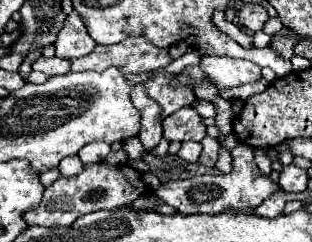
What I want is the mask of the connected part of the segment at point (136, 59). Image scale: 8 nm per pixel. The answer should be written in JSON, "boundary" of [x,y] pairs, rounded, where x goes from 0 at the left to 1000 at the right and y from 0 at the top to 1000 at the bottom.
{"boundary":[[[407,157],[401,174],[362,190],[311,190],[292,223],[228,248],[228,298],[272,298],[272,289],[343,289],[349,273],[375,273],[420,298],[471,298],[522,281],[548,256],[535,207],[516,207],[471,174],[465,157]]]}

